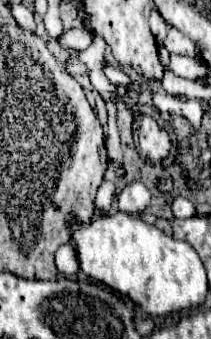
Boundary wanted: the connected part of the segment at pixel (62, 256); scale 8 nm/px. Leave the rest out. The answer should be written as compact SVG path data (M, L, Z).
M62 245L58 251L56 251L56 267L58 267L58 273L66 275L66 277L74 277L78 273L78 263L76 263L76 251L72 251L70 245Z

